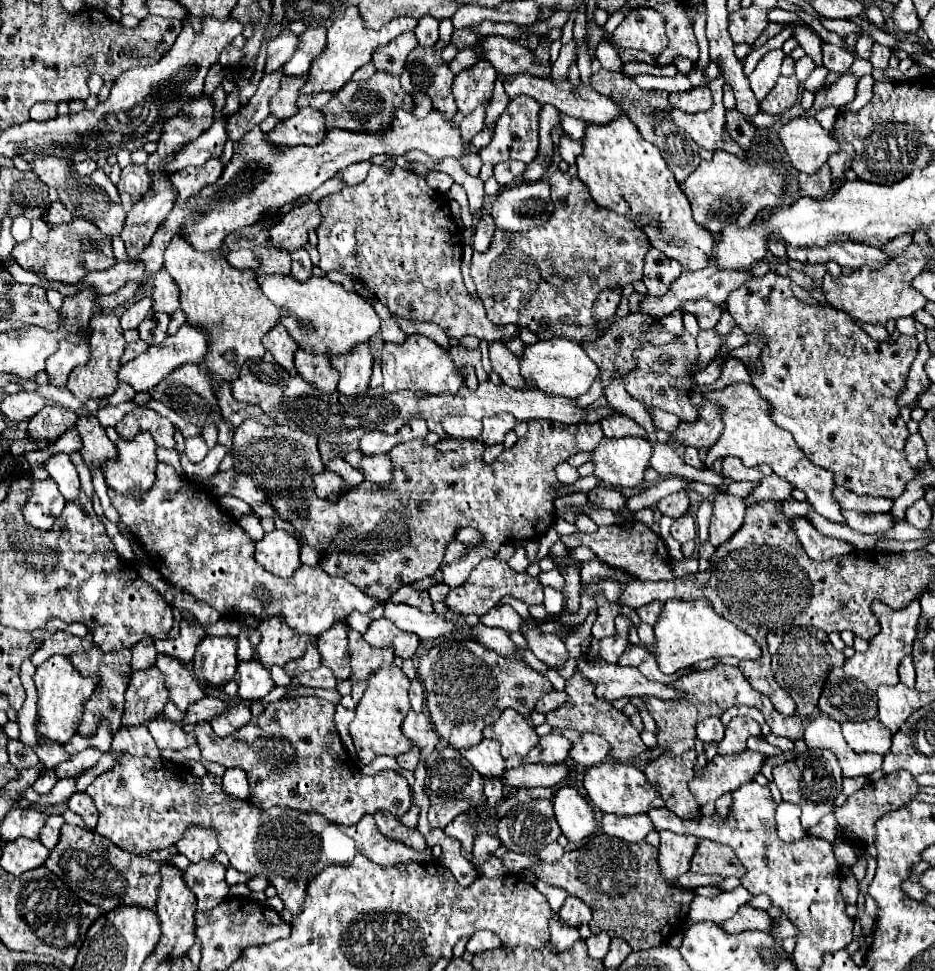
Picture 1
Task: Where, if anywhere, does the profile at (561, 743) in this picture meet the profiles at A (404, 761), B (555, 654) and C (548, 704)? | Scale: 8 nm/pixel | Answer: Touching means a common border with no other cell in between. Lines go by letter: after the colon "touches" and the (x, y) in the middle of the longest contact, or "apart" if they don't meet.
A: apart
B: apart
C: apart

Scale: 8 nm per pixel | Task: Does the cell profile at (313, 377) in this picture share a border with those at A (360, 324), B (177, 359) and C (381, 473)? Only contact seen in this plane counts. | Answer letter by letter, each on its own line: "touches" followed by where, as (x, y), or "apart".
A: touches (314, 353)
B: apart
C: apart

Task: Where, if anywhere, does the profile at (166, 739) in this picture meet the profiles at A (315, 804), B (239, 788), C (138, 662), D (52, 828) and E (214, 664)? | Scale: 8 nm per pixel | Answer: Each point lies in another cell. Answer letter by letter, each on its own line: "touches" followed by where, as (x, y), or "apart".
A: touches (195, 738)
B: apart
C: apart
D: apart
E: apart

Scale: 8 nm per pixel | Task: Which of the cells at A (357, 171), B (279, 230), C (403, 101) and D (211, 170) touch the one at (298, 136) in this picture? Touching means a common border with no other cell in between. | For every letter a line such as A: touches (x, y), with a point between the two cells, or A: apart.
A: apart
B: apart
C: touches (324, 119)
D: apart

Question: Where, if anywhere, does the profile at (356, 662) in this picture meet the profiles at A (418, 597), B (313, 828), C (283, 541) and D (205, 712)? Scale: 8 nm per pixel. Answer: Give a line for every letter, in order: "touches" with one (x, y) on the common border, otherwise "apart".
A: apart
B: apart
C: apart
D: apart

